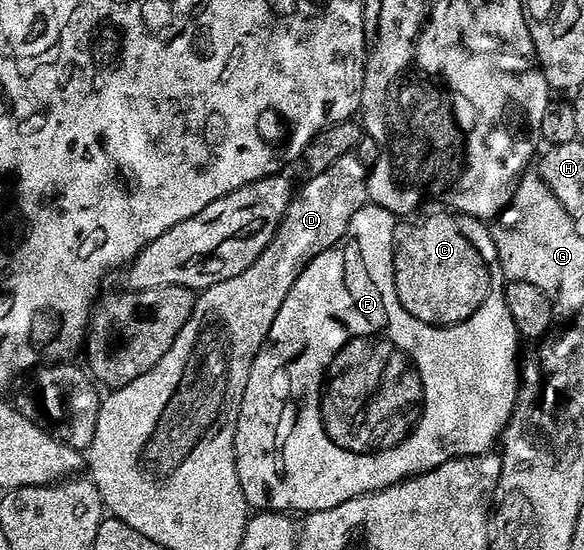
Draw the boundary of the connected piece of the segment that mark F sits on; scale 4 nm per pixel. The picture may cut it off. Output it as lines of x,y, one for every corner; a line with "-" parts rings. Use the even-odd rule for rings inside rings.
368,202
360,210
356,210
342,237
332,246
328,246
328,250
316,254
316,258
312,258
312,262
304,266
296,282
292,282
292,290
288,290
288,298
284,298
284,303
280,305
280,311
272,322
272,330
268,330
266,341
262,343
252,362
252,370
248,370
248,386
244,386
244,398
240,402
236,418
236,474
240,490
244,490
244,498
251,509
283,514
328,510
340,506
340,502
348,502
348,498
378,492
382,488
400,483
401,480
407,480
409,476
418,476
444,462
454,460
457,456
475,456
481,452
489,452
499,443
520,391
520,337
516,322
512,322
512,314
508,314
508,302
504,302
504,277
498,261
493,231
488,227
487,221
478,220
474,216
458,214
454,216
454,220
464,237
468,238
468,242
479,251
490,275
490,289
484,302
480,303
474,314
459,324
446,327
425,324
419,318
414,318
400,304
394,281
393,234
396,217
379,204

